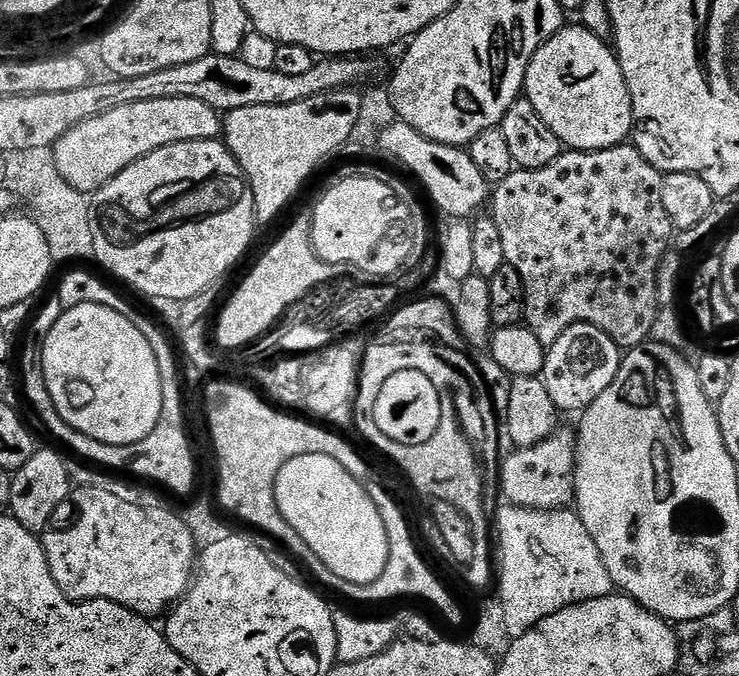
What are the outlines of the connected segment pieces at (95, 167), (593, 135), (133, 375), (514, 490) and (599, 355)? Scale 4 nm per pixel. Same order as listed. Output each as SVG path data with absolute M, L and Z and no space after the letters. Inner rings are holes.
M158 98L157 100L137 100L126 104L118 104L109 107L98 116L91 116L83 120L77 128L72 128L54 145L56 165L78 191L91 194L97 192L106 182L110 182L119 172L126 170L136 160L140 160L146 154L158 150L162 146L170 146L187 140L214 140L221 135L222 116L215 112L206 102L198 102L198 98Z
M565 26L540 45L526 70L523 95L538 110L538 118L558 134L561 145L574 152L597 152L617 148L631 137L632 99L626 86L626 78L620 69L620 61L609 41L598 38L583 26Z
M98 304L64 310L44 337L40 369L44 371L44 385L48 387L58 414L71 428L92 440L109 444L115 450L142 442L158 426L164 401L162 378L150 342L146 342L142 330L138 330L129 317L114 314L114 310Z
M557 430L533 448L516 448L506 456L500 468L500 484L510 503L520 508L536 508L532 510L564 510L575 501L576 437L571 431Z
M575 324L567 328L544 354L542 379L557 413L582 414L614 382L622 359L621 345L608 332L593 324Z

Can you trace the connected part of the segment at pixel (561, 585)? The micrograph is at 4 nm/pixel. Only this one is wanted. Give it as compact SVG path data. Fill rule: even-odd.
M536 514L532 520L532 524L508 524L500 532L500 557L495 557L494 564L500 567L500 599L498 604L503 609L506 623L506 632L509 637L515 638L526 634L538 622L545 620L547 616L554 615L558 610L568 608L572 604L580 604L584 600L593 600L598 596L609 595L610 589L613 587L610 574L604 569L604 563L600 560L600 551L598 546L593 542L592 536L589 532L584 531L584 523L580 521L580 517L575 514Z

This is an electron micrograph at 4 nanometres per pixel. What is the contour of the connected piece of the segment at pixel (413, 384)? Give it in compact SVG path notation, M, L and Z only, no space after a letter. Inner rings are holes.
M404 370L394 374L394 378L386 378L386 382L380 387L378 402L374 402L372 418L378 429L394 442L406 446L422 446L434 438L435 431L438 430L442 413L440 398L442 392L425 374L416 370Z

